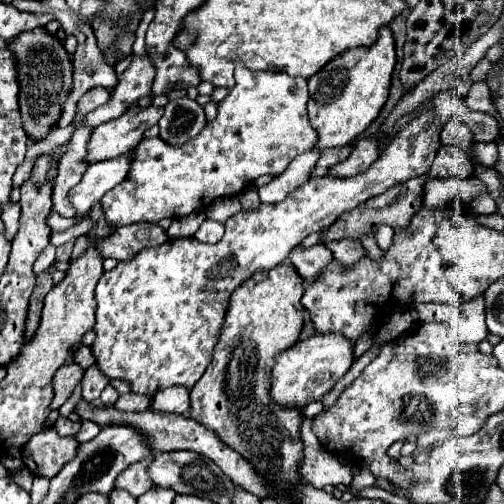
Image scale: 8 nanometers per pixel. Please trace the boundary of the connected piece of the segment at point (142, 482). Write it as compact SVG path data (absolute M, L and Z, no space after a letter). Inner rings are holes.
M151 455L149 459L141 459L133 465L129 465L115 481L117 489L125 489L129 491L133 497L141 497L145 491L149 491L153 487L153 479L149 479L149 473L145 471L145 467L149 467L149 463L155 457Z

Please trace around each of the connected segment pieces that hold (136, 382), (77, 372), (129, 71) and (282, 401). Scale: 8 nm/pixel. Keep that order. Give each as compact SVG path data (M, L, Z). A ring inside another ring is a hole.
M453 89L439 91L423 107L421 115L409 121L391 139L391 143L383 149L379 159L367 171L349 179L337 179L329 175L313 177L297 187L297 191L289 193L287 199L283 199L281 203L259 205L253 211L241 211L225 223L225 235L215 245L205 245L195 237L169 239L161 247L149 247L141 251L133 257L133 261L121 261L113 271L105 271L97 283L97 311L93 325L95 341L91 343L91 351L101 373L109 379L123 379L137 395L153 397L161 389L173 385L183 385L191 389L201 379L211 361L211 353L217 343L217 335L221 333L225 311L229 307L229 295L255 271L271 269L277 263L283 263L289 257L289 251L307 235L331 227L343 213L365 203L369 197L381 195L389 187L407 179L425 175L437 155L437 149L441 147L439 133L449 119L463 121L471 129L475 141L495 141L495 137L499 135L499 125L493 115L471 111L465 105L465 99L459 97Z
M65 363L61 365L53 375L53 398L51 410L59 409L72 395L76 385L83 379L84 370L76 363Z
M133 55L133 61L123 71L117 87L113 89L111 99L105 105L97 107L97 111L91 111L89 115L85 115L85 119L81 123L85 123L87 127L97 127L105 121L121 117L141 97L151 95L153 77L155 77L155 67L153 67L151 57L149 55L143 55L143 57Z
M341 333L333 335L313 335L305 341L297 341L291 349L281 351L277 355L271 375L271 397L281 407L297 407L303 409L305 405L319 401L325 393L333 389L333 385L349 371L353 365L353 345Z

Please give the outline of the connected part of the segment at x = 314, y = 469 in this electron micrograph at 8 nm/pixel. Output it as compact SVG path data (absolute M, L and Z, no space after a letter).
M311 419L301 423L303 441L303 461L299 465L299 475L313 487L323 489L325 485L351 485L353 471L351 461L339 455L327 453L311 429Z

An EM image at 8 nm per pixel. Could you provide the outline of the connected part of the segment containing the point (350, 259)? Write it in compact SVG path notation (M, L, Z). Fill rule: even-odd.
M353 239L329 241L329 243L325 243L325 247L333 253L333 257L337 261L341 261L347 267L351 267L353 263L357 263L365 255L365 249L361 247L361 243L359 241L353 241Z

